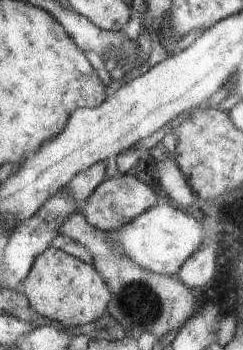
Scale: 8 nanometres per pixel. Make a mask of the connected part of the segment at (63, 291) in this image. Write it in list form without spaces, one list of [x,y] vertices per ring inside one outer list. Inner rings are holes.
[[[52,246],[36,257],[21,290],[37,314],[71,327],[101,318],[111,300],[111,292],[94,266]]]

